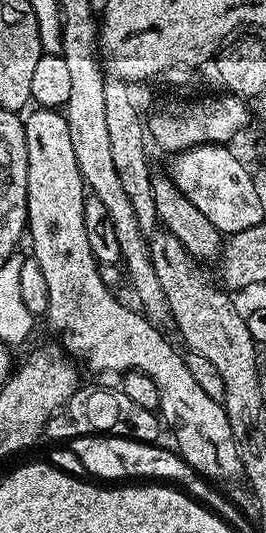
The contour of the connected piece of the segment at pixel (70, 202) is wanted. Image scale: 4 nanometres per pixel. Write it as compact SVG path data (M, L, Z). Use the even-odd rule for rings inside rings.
M35 107L33 111L24 120L28 146L26 222L28 244L30 240L34 247L32 259L44 273L44 282L48 282L45 319L62 335L61 347L92 371L148 374L148 378L156 382L160 398L158 412L178 443L178 455L203 477L239 479L242 476L240 450L236 450L236 438L232 438L225 408L204 394L204 389L188 371L185 355L162 337L156 325L149 324L154 322L141 311L133 312L128 305L121 304L101 278L101 267L84 226L88 189L76 162L76 150L72 150L72 134L65 115L56 108Z

